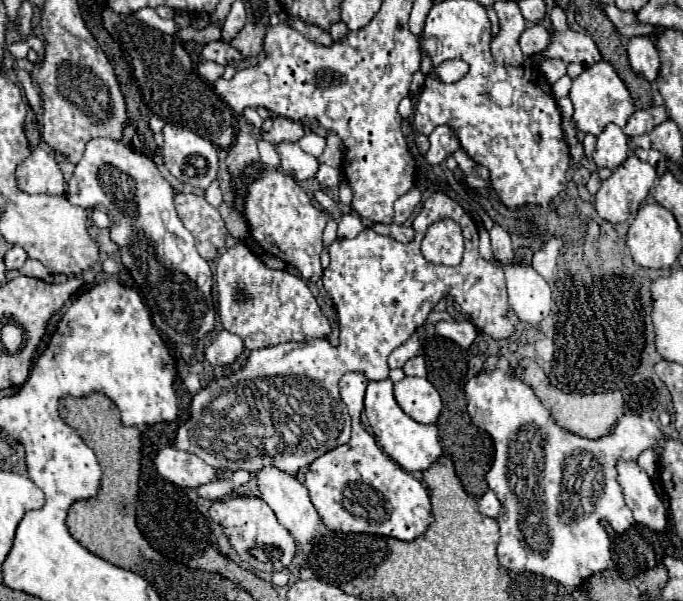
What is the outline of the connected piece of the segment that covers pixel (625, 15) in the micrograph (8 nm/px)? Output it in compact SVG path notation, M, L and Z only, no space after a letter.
M606 4L602 6L604 14L612 20L612 24L616 26L618 34L628 40L632 36L652 36L652 34L658 34L658 30L650 24L638 24L636 22L636 14L634 12L622 12L620 8L616 8L614 4Z

